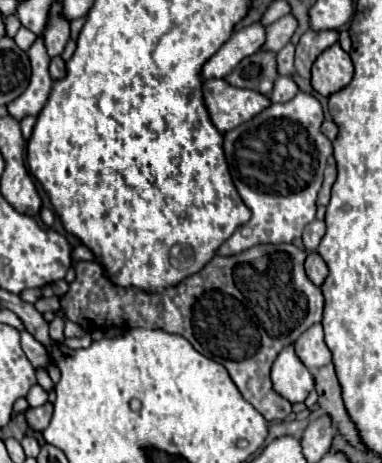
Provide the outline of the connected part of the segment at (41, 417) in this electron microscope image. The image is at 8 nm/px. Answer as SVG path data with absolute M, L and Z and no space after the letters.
M46 402L44 406L38 406L38 408L28 408L26 412L26 418L28 418L28 424L34 428L34 430L44 430L50 422L50 416L52 416L52 404Z

